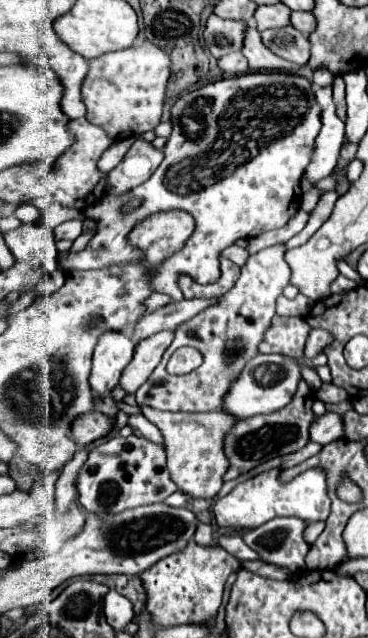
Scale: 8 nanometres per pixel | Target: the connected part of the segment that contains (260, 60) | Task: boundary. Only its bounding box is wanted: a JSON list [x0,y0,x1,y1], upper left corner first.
[242,27,296,71]

